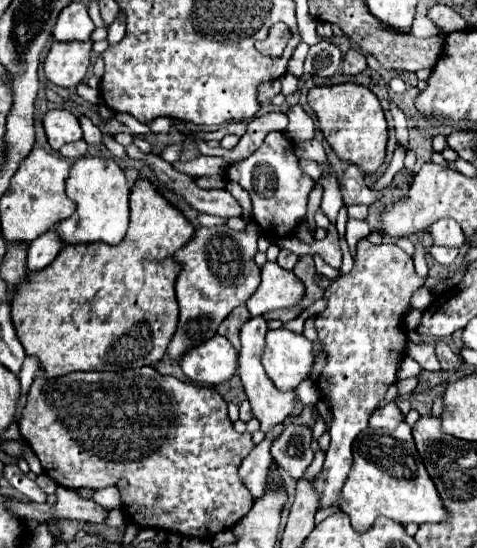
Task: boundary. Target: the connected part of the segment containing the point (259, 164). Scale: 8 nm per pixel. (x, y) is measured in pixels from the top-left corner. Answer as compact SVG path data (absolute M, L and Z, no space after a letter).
M270 132L252 156L228 166L226 174L230 182L238 182L250 194L252 216L262 234L272 238L286 236L306 218L308 194L316 182L300 170L294 144L282 132Z

